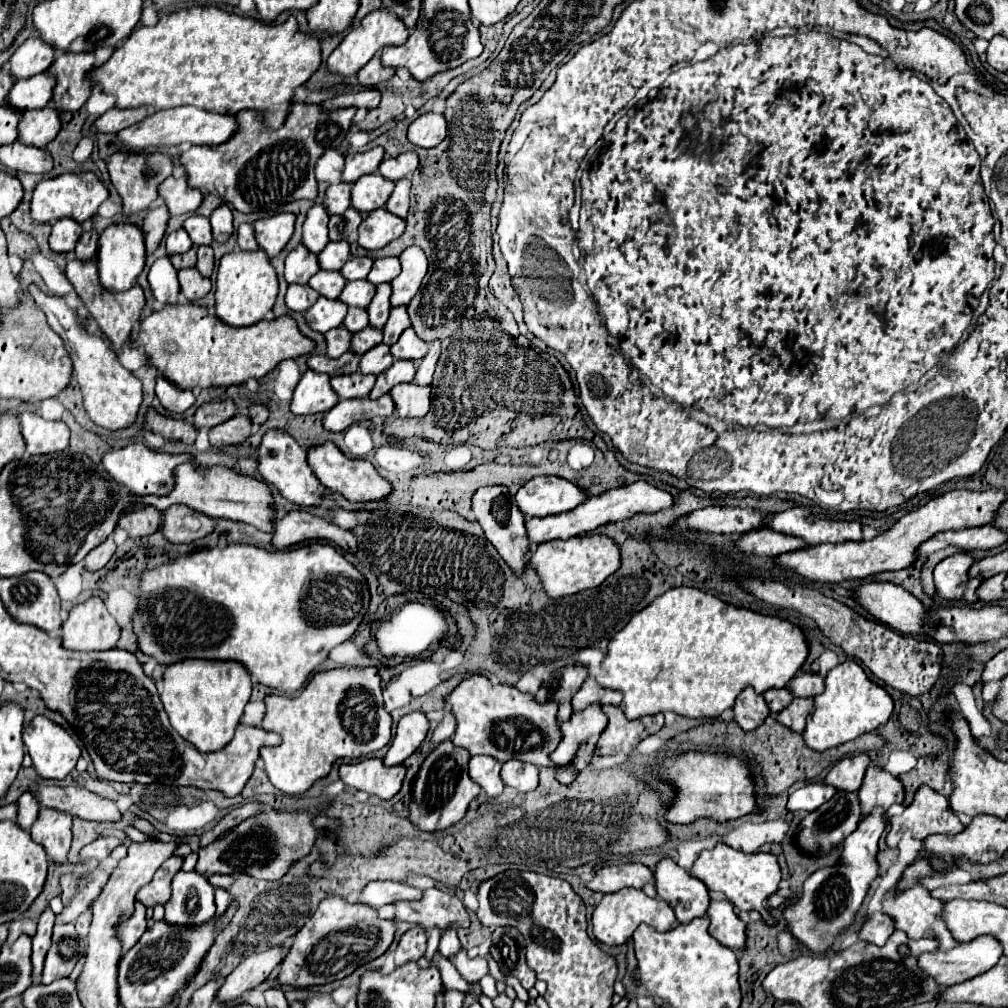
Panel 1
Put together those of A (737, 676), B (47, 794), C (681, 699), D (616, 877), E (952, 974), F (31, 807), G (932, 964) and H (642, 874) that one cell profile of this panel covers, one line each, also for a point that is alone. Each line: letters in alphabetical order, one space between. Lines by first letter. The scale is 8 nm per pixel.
A C
B
D H
E G
F

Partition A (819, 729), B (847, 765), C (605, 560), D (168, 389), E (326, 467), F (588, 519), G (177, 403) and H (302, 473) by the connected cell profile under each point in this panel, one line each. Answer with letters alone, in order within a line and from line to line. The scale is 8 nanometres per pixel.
A
B
C
D G
E
F
H

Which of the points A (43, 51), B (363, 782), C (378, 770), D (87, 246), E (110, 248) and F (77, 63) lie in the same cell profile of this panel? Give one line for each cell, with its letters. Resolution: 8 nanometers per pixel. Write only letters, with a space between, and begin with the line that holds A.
A
B C
D
E
F

